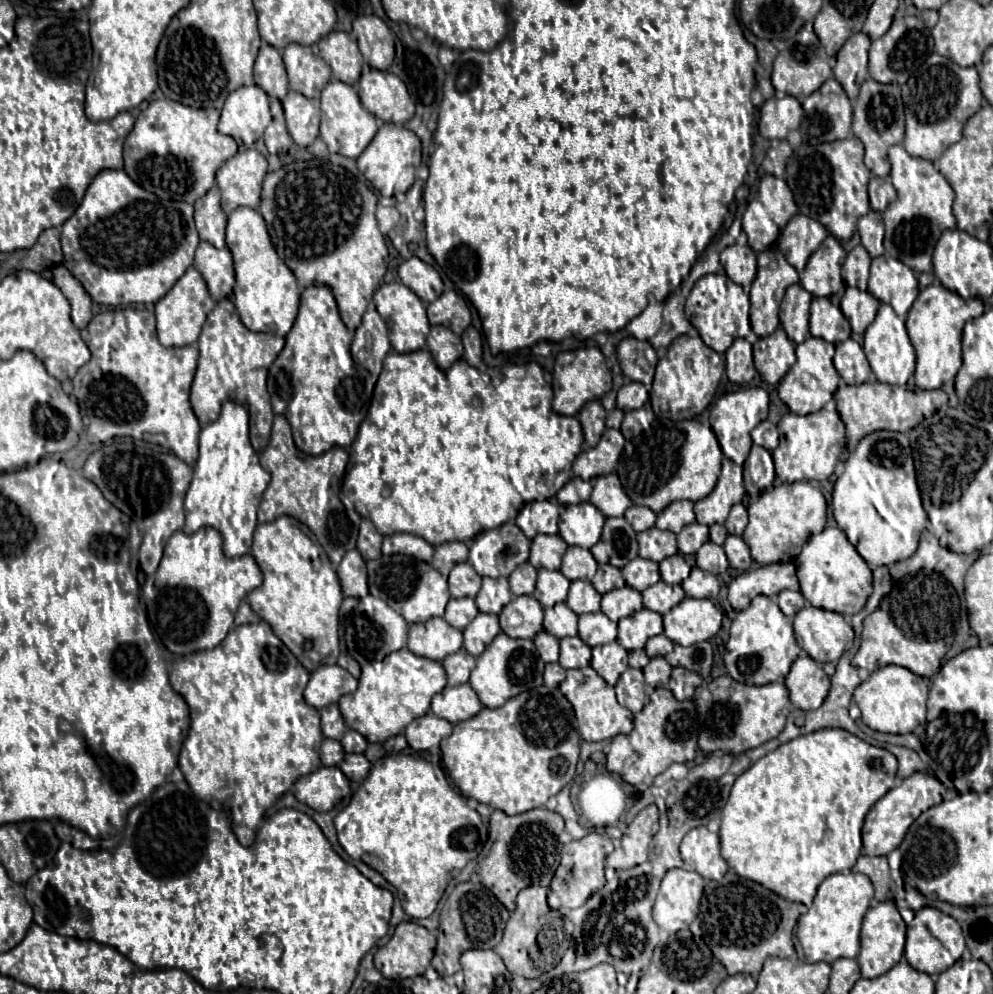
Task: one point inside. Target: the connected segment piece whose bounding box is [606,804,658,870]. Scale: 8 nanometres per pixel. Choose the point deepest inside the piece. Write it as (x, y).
(633, 850)

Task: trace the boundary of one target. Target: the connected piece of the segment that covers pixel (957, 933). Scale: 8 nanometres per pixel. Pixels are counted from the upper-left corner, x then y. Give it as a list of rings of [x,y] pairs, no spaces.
[[[922,908],[916,912],[914,920],[907,926],[906,948],[904,948],[904,958],[908,964],[920,972],[926,974],[940,974],[946,968],[950,968],[966,950],[966,942],[962,936],[962,930],[958,922],[946,914],[942,914],[936,908]]]

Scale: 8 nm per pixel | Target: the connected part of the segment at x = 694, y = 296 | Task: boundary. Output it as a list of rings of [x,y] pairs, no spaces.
[[[720,274],[702,276],[686,298],[688,320],[698,330],[704,344],[716,350],[718,354],[724,354],[734,342],[734,338],[744,338],[750,332],[749,309],[750,298],[748,294],[744,294],[742,286],[734,284],[728,276]]]

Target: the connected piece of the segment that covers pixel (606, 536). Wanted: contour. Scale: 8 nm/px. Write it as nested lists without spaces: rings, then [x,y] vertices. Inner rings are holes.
[[[622,518],[614,522],[606,522],[602,530],[602,538],[592,546],[592,556],[596,562],[608,562],[616,568],[624,568],[630,560],[638,556],[638,542],[632,526]]]

